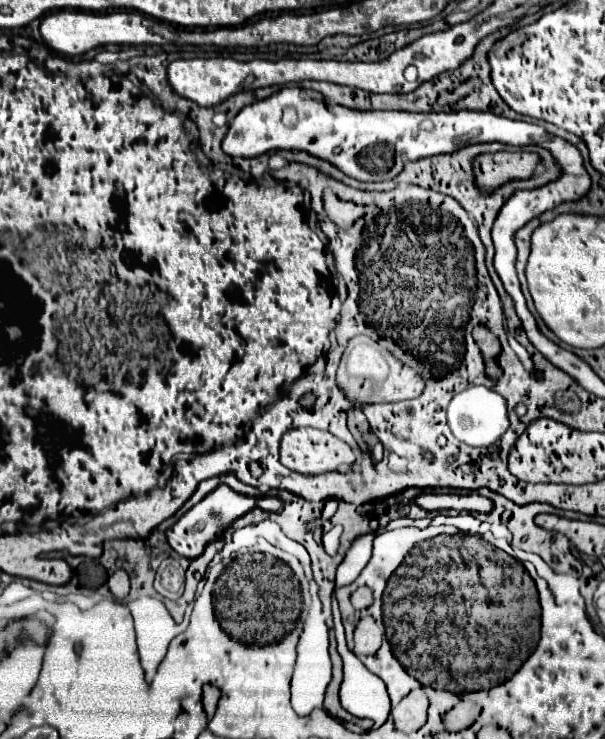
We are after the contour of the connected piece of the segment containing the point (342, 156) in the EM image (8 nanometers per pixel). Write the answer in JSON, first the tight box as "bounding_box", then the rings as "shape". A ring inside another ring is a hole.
{"bounding_box":[222,88,500,182],"shape":[[[282,88],[266,100],[244,106],[236,114],[222,140],[222,152],[228,156],[256,158],[274,150],[302,150],[330,162],[350,178],[360,182],[380,182],[398,176],[406,160],[416,162],[426,156],[454,154],[464,146],[496,142],[496,138],[500,142],[500,124],[496,130],[496,116],[492,112],[360,112],[330,104],[316,92],[306,92],[306,98],[302,98],[300,88]],[[286,108],[296,112],[294,122],[284,122]],[[456,138],[466,140],[454,142]]]}

